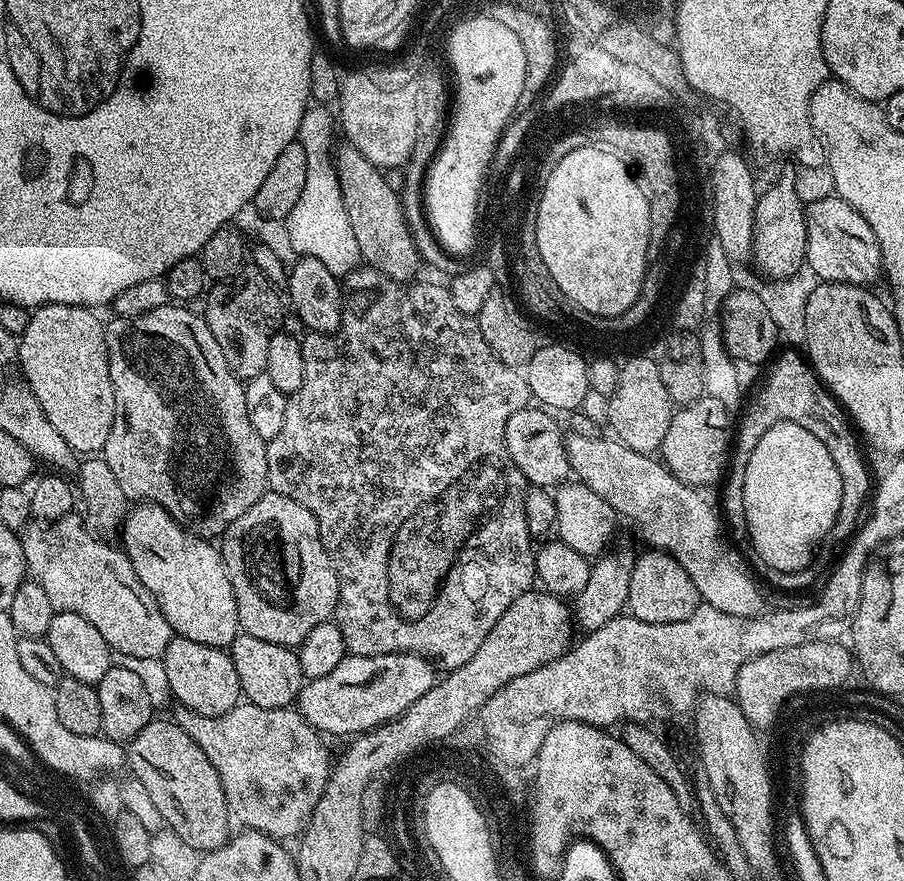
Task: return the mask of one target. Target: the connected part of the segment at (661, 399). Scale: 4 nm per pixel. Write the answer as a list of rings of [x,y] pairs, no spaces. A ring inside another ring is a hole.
[[[634,360],[624,370],[619,392],[608,409],[606,424],[612,427],[611,435],[630,446],[630,450],[652,454],[659,449],[662,438],[666,438],[666,430],[670,430],[673,411],[674,402],[666,394],[666,385],[660,381],[653,364],[648,360]]]

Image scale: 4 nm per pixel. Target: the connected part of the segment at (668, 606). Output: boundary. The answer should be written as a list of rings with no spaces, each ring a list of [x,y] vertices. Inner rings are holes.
[[[644,550],[636,557],[634,574],[630,578],[630,594],[627,611],[634,618],[651,624],[669,624],[682,622],[682,618],[690,618],[696,605],[701,603],[694,582],[690,582],[690,574],[678,566],[678,562],[668,552]]]

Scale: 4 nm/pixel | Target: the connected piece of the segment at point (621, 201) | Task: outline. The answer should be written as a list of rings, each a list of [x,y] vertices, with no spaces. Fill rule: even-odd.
[[[572,152],[560,168],[554,166],[556,172],[551,172],[540,196],[537,206],[536,240],[541,260],[545,264],[550,278],[557,284],[560,295],[564,296],[573,306],[594,316],[616,316],[622,314],[625,304],[636,294],[637,284],[640,282],[641,268],[643,267],[645,232],[648,226],[648,210],[644,208],[644,196],[636,192],[636,184],[624,176],[624,168],[612,160],[612,156],[604,156],[604,152]]]

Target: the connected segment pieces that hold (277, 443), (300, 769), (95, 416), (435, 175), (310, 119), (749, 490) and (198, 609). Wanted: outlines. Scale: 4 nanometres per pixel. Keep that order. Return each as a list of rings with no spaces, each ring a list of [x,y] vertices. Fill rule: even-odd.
[[[393,280],[392,300],[388,300],[388,284],[380,284],[380,288],[372,288],[372,292],[364,291],[364,296],[360,296],[357,291],[353,291],[351,294],[355,296],[356,300],[360,300],[360,304],[356,304],[356,300],[350,295],[347,297],[344,305],[344,317],[337,332],[331,334],[313,332],[305,335],[306,338],[303,337],[302,362],[306,362],[306,370],[302,377],[302,386],[298,386],[298,390],[288,397],[286,418],[282,421],[282,430],[278,430],[278,434],[274,434],[274,438],[267,441],[268,453],[266,454],[266,466],[268,467],[269,489],[279,490],[284,496],[299,500],[302,506],[306,506],[306,510],[310,510],[314,514],[314,518],[318,522],[324,548],[328,552],[328,557],[332,559],[332,565],[336,567],[336,573],[340,579],[340,597],[336,603],[334,623],[338,626],[338,630],[342,632],[345,649],[353,656],[385,656],[386,654],[394,654],[395,652],[415,652],[417,656],[423,656],[425,660],[435,662],[441,669],[444,667],[444,670],[451,670],[462,666],[466,662],[470,662],[470,658],[474,658],[475,652],[478,651],[478,646],[482,646],[482,641],[486,639],[486,634],[490,634],[490,630],[494,630],[494,622],[498,622],[498,618],[502,618],[502,614],[506,614],[510,602],[514,602],[514,598],[518,598],[524,592],[529,591],[538,580],[536,575],[536,553],[534,545],[532,546],[534,540],[533,537],[528,535],[528,527],[526,526],[526,494],[530,485],[527,478],[522,474],[522,470],[518,470],[518,466],[510,458],[510,454],[506,450],[506,442],[504,441],[506,422],[510,418],[510,414],[529,407],[530,393],[525,373],[506,366],[496,357],[494,350],[490,350],[490,346],[482,334],[479,323],[473,317],[462,314],[462,310],[458,310],[458,306],[454,306],[452,293],[445,285],[443,288],[440,284],[416,283],[400,283],[397,280]],[[412,562],[434,564],[434,570],[432,568],[424,568],[424,570],[430,570],[434,576],[442,576],[444,580],[434,584],[434,592],[432,594],[442,594],[442,596],[438,598],[438,602],[430,610],[430,614],[422,622],[416,622],[412,626],[404,626],[404,564],[412,564]],[[460,608],[480,608],[480,616],[468,616],[468,612],[464,612],[464,616],[460,616]]]
[[[241,702],[232,707],[226,714],[221,716],[203,716],[202,714],[194,714],[189,708],[177,707],[175,709],[174,719],[178,726],[182,726],[182,730],[186,730],[186,734],[190,734],[190,738],[194,738],[194,742],[198,742],[198,746],[202,746],[202,754],[206,754],[206,758],[210,758],[210,766],[214,766],[214,770],[218,770],[218,778],[222,782],[222,790],[226,794],[226,802],[228,803],[228,811],[233,817],[236,816],[241,820],[245,829],[261,832],[267,836],[271,836],[273,840],[288,842],[288,839],[299,837],[303,833],[304,825],[307,824],[310,814],[314,810],[314,806],[318,802],[318,798],[322,798],[322,790],[328,781],[328,773],[330,771],[330,756],[328,760],[328,752],[324,749],[321,733],[311,728],[306,722],[306,718],[302,718],[300,712],[295,707],[286,708],[263,708],[262,706],[254,706],[247,702]]]
[[[44,304],[31,313],[24,333],[20,332],[20,364],[25,380],[29,383],[34,397],[42,406],[50,423],[65,438],[77,454],[100,454],[110,438],[110,426],[114,426],[114,386],[110,382],[110,362],[106,350],[106,324],[99,320],[97,313],[82,306],[65,304]]]
[[[489,14],[483,16],[472,16],[469,20],[464,20],[460,25],[453,27],[446,36],[446,60],[450,65],[452,63],[452,72],[456,75],[456,92],[454,88],[454,115],[449,119],[444,133],[444,139],[440,145],[440,150],[436,157],[432,160],[432,165],[428,167],[428,171],[424,178],[424,190],[422,193],[422,203],[424,210],[428,214],[428,224],[432,227],[432,232],[436,236],[436,241],[443,248],[456,248],[459,252],[464,252],[464,248],[468,248],[468,244],[472,244],[472,232],[474,230],[474,206],[476,204],[476,184],[480,184],[480,176],[484,173],[484,164],[488,164],[489,158],[492,156],[492,144],[496,144],[496,136],[501,132],[500,124],[504,124],[508,112],[518,112],[518,98],[522,94],[522,84],[526,80],[526,54],[522,51],[522,46],[518,42],[512,31],[506,26],[502,26],[502,22],[495,21]]]
[[[313,103],[305,107],[302,114],[302,126],[298,126],[298,143],[306,150],[306,187],[302,189],[302,198],[290,210],[286,227],[288,227],[288,244],[296,252],[309,256],[309,261],[319,267],[330,270],[337,278],[344,278],[347,272],[361,263],[358,244],[350,228],[347,217],[344,195],[338,182],[338,174],[334,163],[334,143],[332,144],[332,128],[334,132],[334,116],[323,104]]]
[[[778,422],[778,426],[770,426],[770,430],[758,438],[758,446],[754,446],[746,462],[744,517],[748,523],[746,535],[752,539],[752,548],[763,567],[784,571],[807,569],[820,539],[833,531],[841,506],[842,478],[838,475],[838,466],[834,466],[830,450],[826,450],[810,430],[794,422]]]
[[[140,502],[129,511],[128,516],[124,520],[122,529],[122,547],[126,555],[130,558],[130,562],[134,566],[134,574],[138,574],[138,578],[142,582],[142,586],[146,586],[146,590],[150,590],[150,594],[158,602],[158,606],[162,610],[162,614],[166,618],[166,622],[170,622],[173,633],[182,638],[190,638],[190,642],[202,642],[202,646],[214,646],[215,648],[227,649],[233,642],[236,635],[240,632],[240,623],[238,622],[238,606],[234,602],[234,590],[230,586],[230,578],[226,574],[226,566],[224,559],[220,556],[219,547],[215,543],[209,542],[203,536],[195,536],[193,532],[189,532],[177,522],[170,513],[162,510],[162,506],[157,504],[149,504]]]

